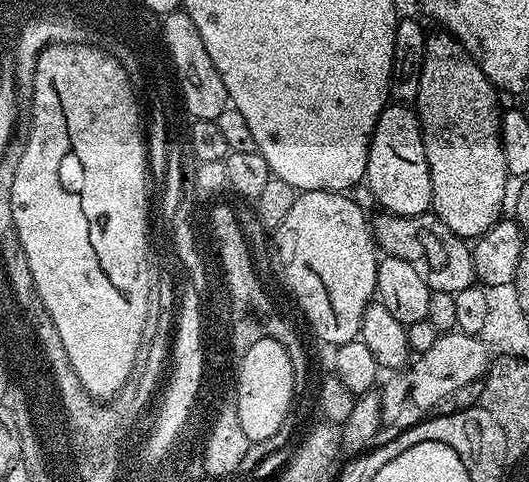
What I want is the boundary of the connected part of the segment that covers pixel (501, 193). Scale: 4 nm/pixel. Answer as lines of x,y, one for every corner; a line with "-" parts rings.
428,33
425,44
425,64
421,68
419,91
414,100
419,123
423,129
425,156
429,160
431,181
431,208
435,214
459,238
474,240
483,237
500,221
503,201
507,198
509,175
505,164
505,152
499,135
501,105
495,97
497,91
481,72
468,50
452,34

